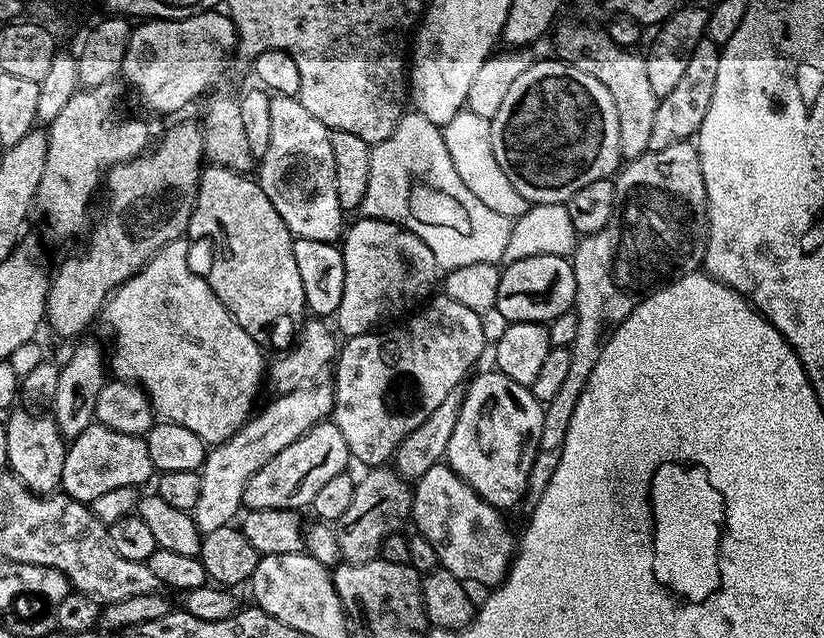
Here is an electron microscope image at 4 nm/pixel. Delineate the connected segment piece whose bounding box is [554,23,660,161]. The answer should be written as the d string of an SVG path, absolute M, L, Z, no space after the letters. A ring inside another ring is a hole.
M559 24L554 28L555 59L582 70L582 74L590 74L590 78L598 78L598 82L602 82L602 86L610 90L610 98L614 98L614 110L618 110L618 146L621 157L630 161L646 154L649 151L650 133L654 127L654 114L658 110L660 97L650 87L644 56L639 51L618 46L618 42L614 42L614 38L610 38L610 34L603 27Z

